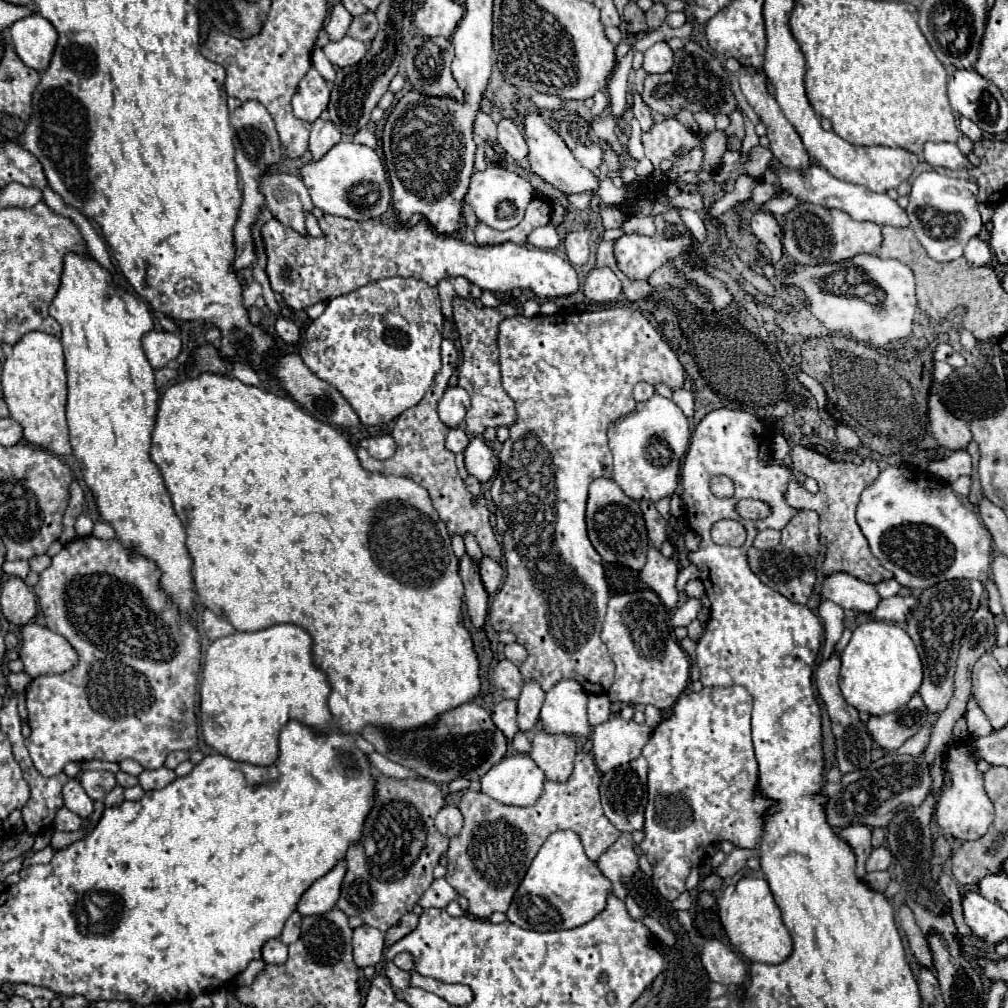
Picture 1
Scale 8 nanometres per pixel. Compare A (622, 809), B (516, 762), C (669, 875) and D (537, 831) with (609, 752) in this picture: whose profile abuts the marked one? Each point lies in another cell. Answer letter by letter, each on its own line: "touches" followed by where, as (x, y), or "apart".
A: touches (611, 769)
B: apart
C: touches (647, 741)
D: touches (595, 763)

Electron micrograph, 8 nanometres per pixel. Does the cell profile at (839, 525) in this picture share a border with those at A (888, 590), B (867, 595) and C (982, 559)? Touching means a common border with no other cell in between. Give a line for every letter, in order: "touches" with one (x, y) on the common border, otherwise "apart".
A: touches (883, 580)
B: touches (851, 574)
C: touches (861, 529)

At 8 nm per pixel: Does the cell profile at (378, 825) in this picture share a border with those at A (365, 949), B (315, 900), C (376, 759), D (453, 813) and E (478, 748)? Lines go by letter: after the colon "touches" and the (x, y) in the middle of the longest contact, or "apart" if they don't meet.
A: touches (374, 927)
B: touches (342, 882)
C: touches (393, 777)
D: touches (434, 822)
E: touches (429, 780)

